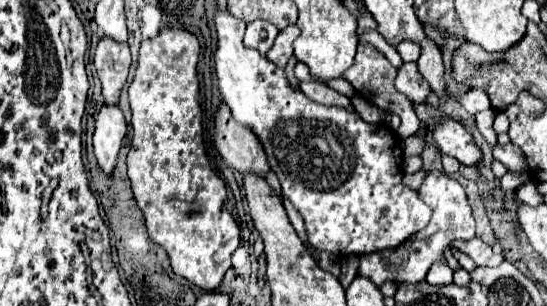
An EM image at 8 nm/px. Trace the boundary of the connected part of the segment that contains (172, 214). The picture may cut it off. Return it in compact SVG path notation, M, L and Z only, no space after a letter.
M162 28L160 34L156 38L150 40L142 40L140 46L140 60L138 60L138 68L130 86L130 108L132 108L132 142L130 142L130 152L128 152L128 178L132 184L132 192L134 198L140 206L140 210L144 212L146 218L146 228L150 238L160 244L172 262L172 270L178 276L184 276L186 280L190 280L192 284L200 286L202 290L214 290L218 288L218 284L222 282L224 272L230 268L230 256L232 252L240 245L240 227L228 208L225 207L227 202L226 187L223 179L216 176L216 172L210 168L210 162L206 158L206 150L204 150L204 136L202 136L202 106L200 106L200 82L198 82L198 56L200 56L200 42L198 38L190 32L190 30L182 30L182 28Z

